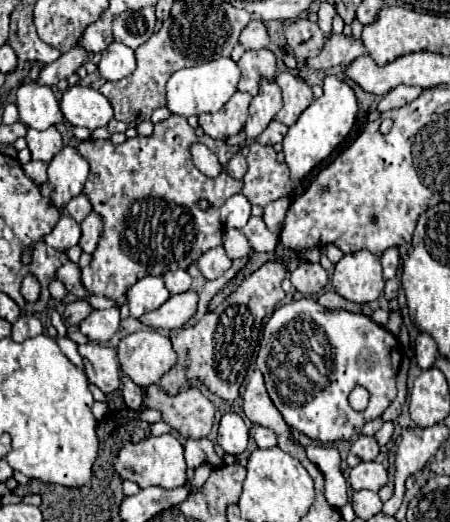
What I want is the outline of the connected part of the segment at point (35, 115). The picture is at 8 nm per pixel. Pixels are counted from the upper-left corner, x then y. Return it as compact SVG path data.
M22 82L16 92L16 106L20 112L20 122L34 130L46 130L62 122L60 104L50 86L32 82Z

